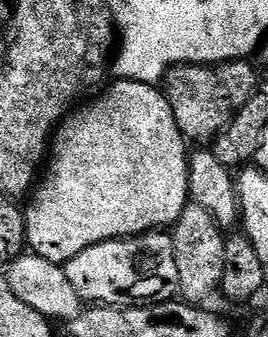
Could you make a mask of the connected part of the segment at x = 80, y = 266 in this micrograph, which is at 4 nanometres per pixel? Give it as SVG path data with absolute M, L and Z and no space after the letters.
M163 230L138 235L89 246L63 265L65 278L77 290L80 301L104 308L144 308L176 299L179 279L170 235Z

